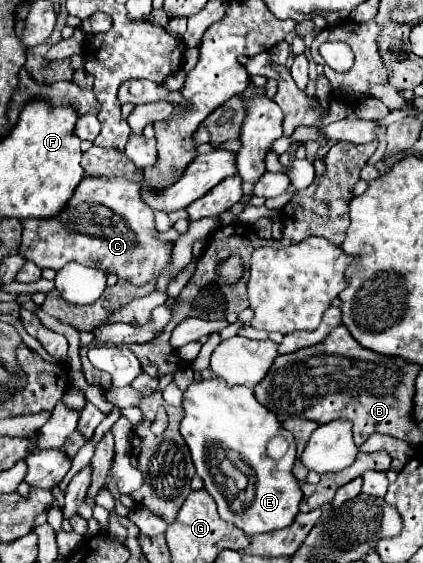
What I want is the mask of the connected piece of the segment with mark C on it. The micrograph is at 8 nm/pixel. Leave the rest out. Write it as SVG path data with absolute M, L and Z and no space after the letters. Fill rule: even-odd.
M87 177L75 191L69 207L57 219L25 219L23 245L19 249L41 269L59 271L65 263L77 261L97 267L121 281L145 285L157 281L169 265L175 243L157 239L153 209L139 197L139 183L125 179Z

